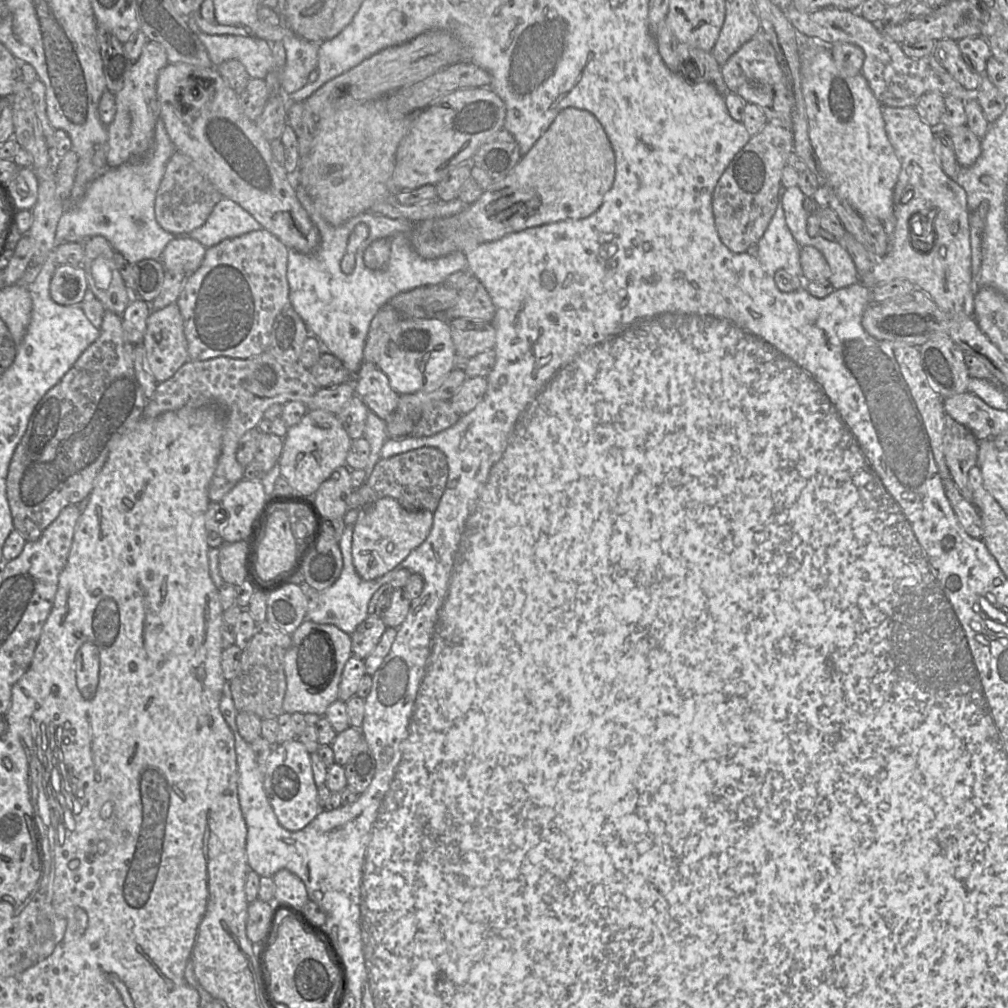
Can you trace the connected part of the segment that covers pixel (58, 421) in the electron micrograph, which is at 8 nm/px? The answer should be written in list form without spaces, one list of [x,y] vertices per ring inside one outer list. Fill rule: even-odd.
[[[106,310],[100,335],[64,377],[36,405],[9,465],[6,495],[14,529],[26,542],[36,541],[69,505],[89,497],[110,450],[142,418],[147,403],[134,366],[134,348],[125,337],[120,315]]]

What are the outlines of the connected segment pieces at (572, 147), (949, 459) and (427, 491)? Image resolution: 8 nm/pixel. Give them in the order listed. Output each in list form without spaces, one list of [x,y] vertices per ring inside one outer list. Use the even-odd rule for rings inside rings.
[[[565,108],[515,167],[503,178],[494,180],[476,202],[450,217],[415,222],[409,234],[410,242],[421,257],[435,259],[455,251],[467,254],[480,244],[529,228],[565,220],[585,219],[600,208],[614,179],[615,153],[603,125],[588,110]]]
[[[945,413],[944,456],[950,476],[960,494],[973,503],[973,493],[969,484],[969,470],[977,465],[978,440],[965,426]]]
[[[423,447],[420,449],[416,449],[413,451],[409,451],[403,454],[399,454],[396,456],[393,456],[391,458],[388,459],[380,459],[376,465],[373,468],[373,471],[371,473],[371,475],[366,479],[366,473],[365,473],[365,482],[359,487],[359,488],[355,488],[352,492],[352,494],[350,495],[349,498],[349,509],[361,509],[361,508],[365,508],[368,505],[374,503],[375,501],[379,500],[380,498],[383,497],[391,497],[393,499],[395,499],[402,507],[404,507],[407,510],[428,510],[431,512],[434,512],[436,510],[436,508],[438,507],[439,501],[444,493],[444,490],[446,488],[446,483],[448,480],[448,462],[447,462],[447,457],[446,455],[438,448],[436,447]]]

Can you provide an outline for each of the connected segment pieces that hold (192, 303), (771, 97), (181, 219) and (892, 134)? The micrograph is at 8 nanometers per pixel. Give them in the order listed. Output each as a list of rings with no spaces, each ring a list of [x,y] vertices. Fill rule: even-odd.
[[[266,229],[252,231],[241,236],[223,240],[219,244],[208,248],[200,267],[187,275],[186,281],[176,301],[184,323],[184,334],[188,343],[189,360],[203,361],[216,357],[230,357],[248,359],[265,352],[270,344],[270,335],[276,316],[289,305],[289,284],[287,280],[287,262],[289,249]]]
[[[761,29],[721,65],[721,72],[731,93],[738,95],[746,103],[756,104],[768,121],[792,130],[791,104],[785,77],[774,48]]]
[[[175,150],[166,164],[165,173],[156,193],[155,217],[165,231],[176,237],[186,236],[206,222],[214,206],[222,197],[192,161]]]
[[[883,106],[882,116],[888,139],[900,160],[901,170],[894,188],[894,215],[896,225],[893,241],[885,256],[878,259],[873,266],[872,275],[875,286],[885,284],[894,279],[907,279],[917,289],[925,292],[947,314],[973,317],[974,294],[971,290],[970,226],[966,192],[957,182],[944,173],[933,148],[934,128],[920,118],[915,107]],[[908,191],[911,192],[911,198],[907,203],[902,203],[901,198]],[[915,213],[928,216],[930,221],[932,221],[935,241],[931,250],[926,253],[916,250],[912,245],[909,219]]]

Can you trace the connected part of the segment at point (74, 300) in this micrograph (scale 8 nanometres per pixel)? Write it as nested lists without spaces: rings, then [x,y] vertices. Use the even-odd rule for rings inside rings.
[[[59,265],[50,282],[53,301],[63,306],[77,306],[82,302],[88,282],[84,269]]]

